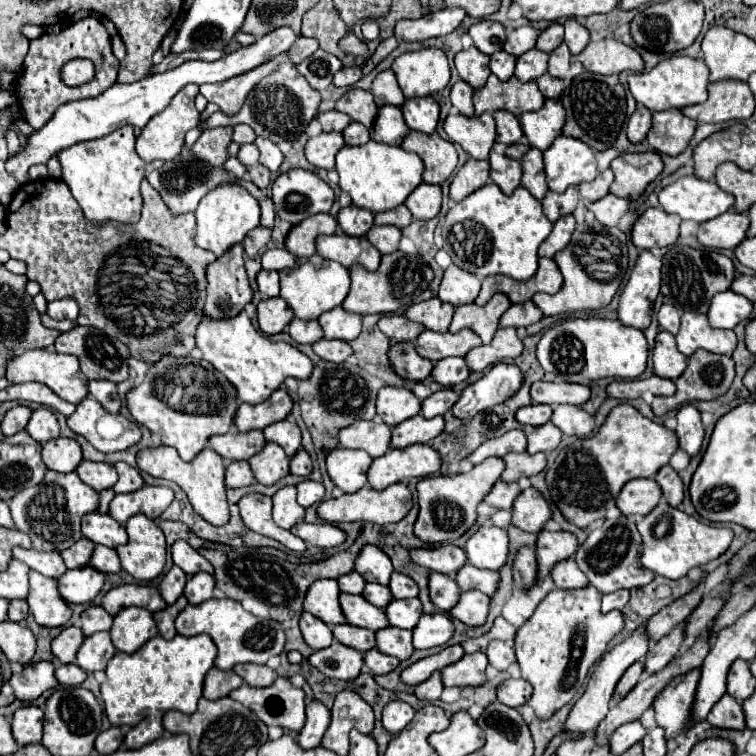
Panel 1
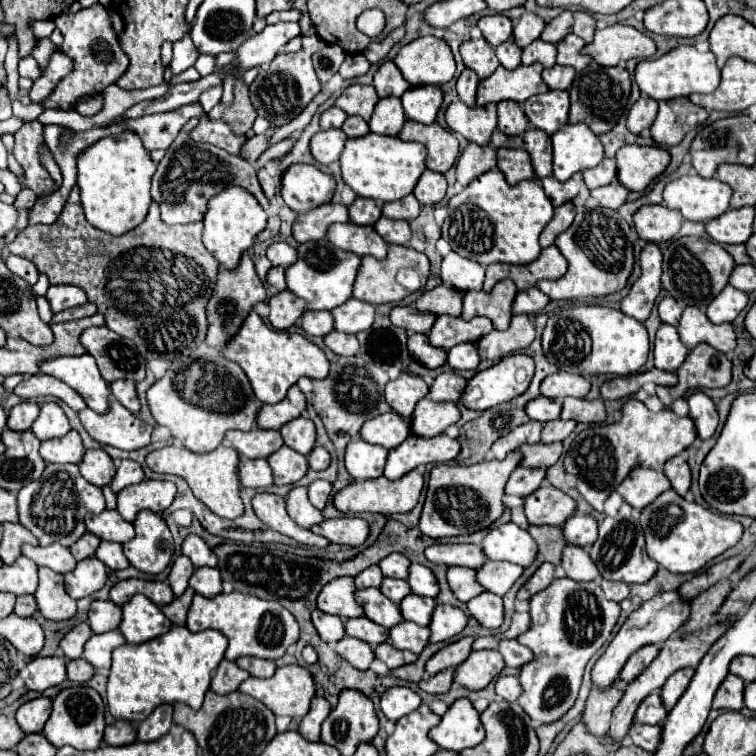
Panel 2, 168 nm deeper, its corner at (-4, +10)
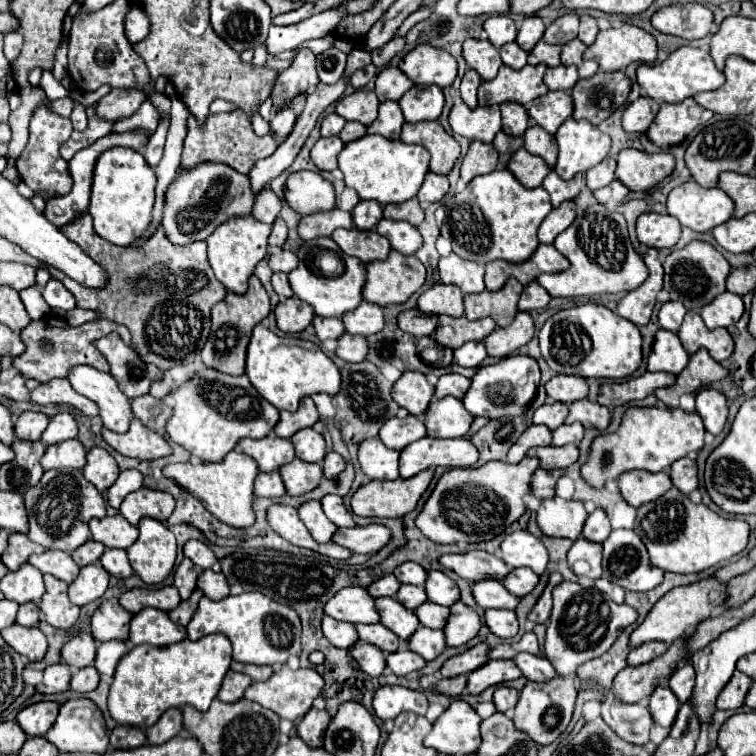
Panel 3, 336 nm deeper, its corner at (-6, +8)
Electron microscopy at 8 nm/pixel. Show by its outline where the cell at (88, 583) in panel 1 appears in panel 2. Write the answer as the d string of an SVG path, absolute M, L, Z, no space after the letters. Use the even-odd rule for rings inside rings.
M95 556L85 558L77 564L75 570L65 574L65 590L71 598L79 600L101 590L107 580L107 566Z

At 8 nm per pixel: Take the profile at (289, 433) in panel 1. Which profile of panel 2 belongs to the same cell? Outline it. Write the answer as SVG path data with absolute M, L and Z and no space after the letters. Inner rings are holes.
M305 416L291 420L279 432L281 432L285 444L289 448L297 450L299 454L307 456L315 448L315 424Z

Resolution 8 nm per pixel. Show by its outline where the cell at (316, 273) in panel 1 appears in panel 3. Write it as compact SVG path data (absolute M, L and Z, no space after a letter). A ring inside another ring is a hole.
M329 236L305 242L297 256L299 266L289 272L289 284L297 298L313 306L317 316L343 316L345 312L359 306L365 284L365 264L361 260L341 252L341 248Z

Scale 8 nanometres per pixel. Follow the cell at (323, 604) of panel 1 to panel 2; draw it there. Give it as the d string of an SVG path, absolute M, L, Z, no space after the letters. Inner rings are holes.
M337 578L335 582L329 582L319 598L317 608L327 614L335 614L341 618L357 618L363 616L363 608L355 600L355 582L353 578Z

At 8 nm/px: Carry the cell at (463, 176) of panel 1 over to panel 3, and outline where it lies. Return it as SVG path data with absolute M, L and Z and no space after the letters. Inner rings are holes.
M471 142L469 152L463 156L461 162L461 180L471 182L479 174L489 174L497 168L499 156L497 150L491 144L483 142Z

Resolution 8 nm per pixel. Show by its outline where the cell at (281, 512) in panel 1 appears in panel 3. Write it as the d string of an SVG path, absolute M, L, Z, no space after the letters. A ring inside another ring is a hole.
M319 500L303 502L303 504L297 508L297 514L299 514L301 522L307 526L307 530L311 532L311 536L313 536L317 542L329 542L331 536L333 536L333 532L337 530L337 526L323 514Z

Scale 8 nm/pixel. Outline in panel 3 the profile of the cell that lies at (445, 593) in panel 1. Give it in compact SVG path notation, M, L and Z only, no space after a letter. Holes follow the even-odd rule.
M493 578L473 582L471 592L473 592L475 602L481 608L507 608L507 610L513 610L517 606L517 602L519 602L517 596L509 594L505 590L505 586L501 586L501 582L497 582Z

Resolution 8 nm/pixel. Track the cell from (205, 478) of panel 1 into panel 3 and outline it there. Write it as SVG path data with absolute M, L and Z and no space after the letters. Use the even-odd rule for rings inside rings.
M231 450L221 462L179 462L179 464L167 464L163 468L163 474L171 480L175 480L181 488L191 492L197 500L203 502L203 506L221 522L237 528L247 528L255 522L255 514L251 508L251 502L255 498L253 494L253 480L257 476L257 464L251 456L245 456L243 452Z

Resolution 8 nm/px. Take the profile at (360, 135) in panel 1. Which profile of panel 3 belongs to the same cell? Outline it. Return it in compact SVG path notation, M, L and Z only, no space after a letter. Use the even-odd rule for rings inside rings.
M347 122L347 124L345 124L345 128L341 130L339 138L347 144L347 142L353 142L353 140L357 140L357 138L365 136L365 134L367 134L367 128L365 128L363 124L359 124L359 122Z

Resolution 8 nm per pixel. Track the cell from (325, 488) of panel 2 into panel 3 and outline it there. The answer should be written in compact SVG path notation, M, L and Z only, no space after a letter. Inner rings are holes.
M327 494L321 498L321 506L323 506L323 512L325 516L337 524L337 526L355 526L353 520L351 520L351 514L345 510L343 506L343 498L337 496L337 494Z

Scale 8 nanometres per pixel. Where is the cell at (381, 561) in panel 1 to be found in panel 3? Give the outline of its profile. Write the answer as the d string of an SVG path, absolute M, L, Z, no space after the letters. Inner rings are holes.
M403 562L393 570L393 574L401 584L413 584L413 586L425 584L425 568L415 562Z

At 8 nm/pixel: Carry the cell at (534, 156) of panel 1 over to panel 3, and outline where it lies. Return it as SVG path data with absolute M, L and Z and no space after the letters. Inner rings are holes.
M531 126L527 128L523 138L525 138L525 150L529 150L535 156L541 156L549 168L555 168L557 142L547 130L543 130L541 126Z

